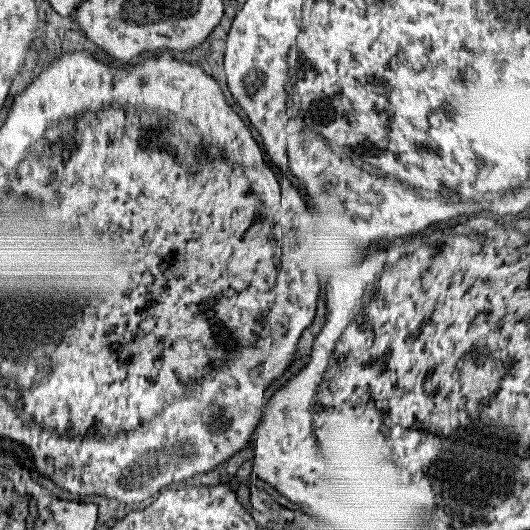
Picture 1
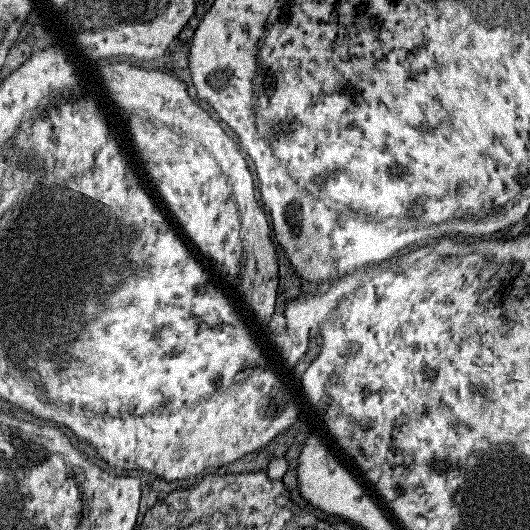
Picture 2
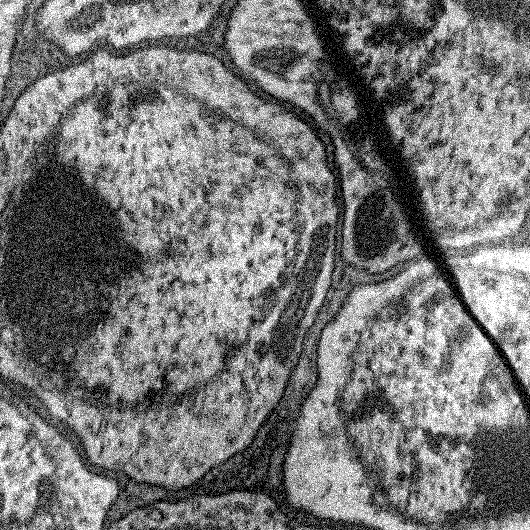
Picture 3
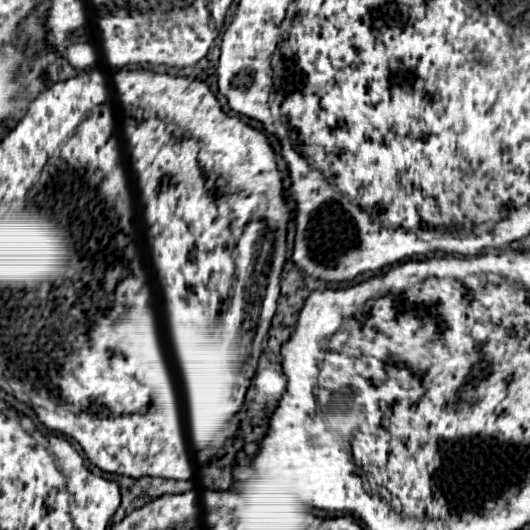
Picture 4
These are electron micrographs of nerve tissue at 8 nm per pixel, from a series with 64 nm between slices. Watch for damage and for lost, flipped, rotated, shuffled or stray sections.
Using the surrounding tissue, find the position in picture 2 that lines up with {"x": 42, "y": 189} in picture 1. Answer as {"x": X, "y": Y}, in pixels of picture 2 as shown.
{"x": 44, "y": 143}

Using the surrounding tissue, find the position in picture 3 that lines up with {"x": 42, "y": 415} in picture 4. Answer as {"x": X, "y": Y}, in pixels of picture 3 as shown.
{"x": 53, "y": 400}

